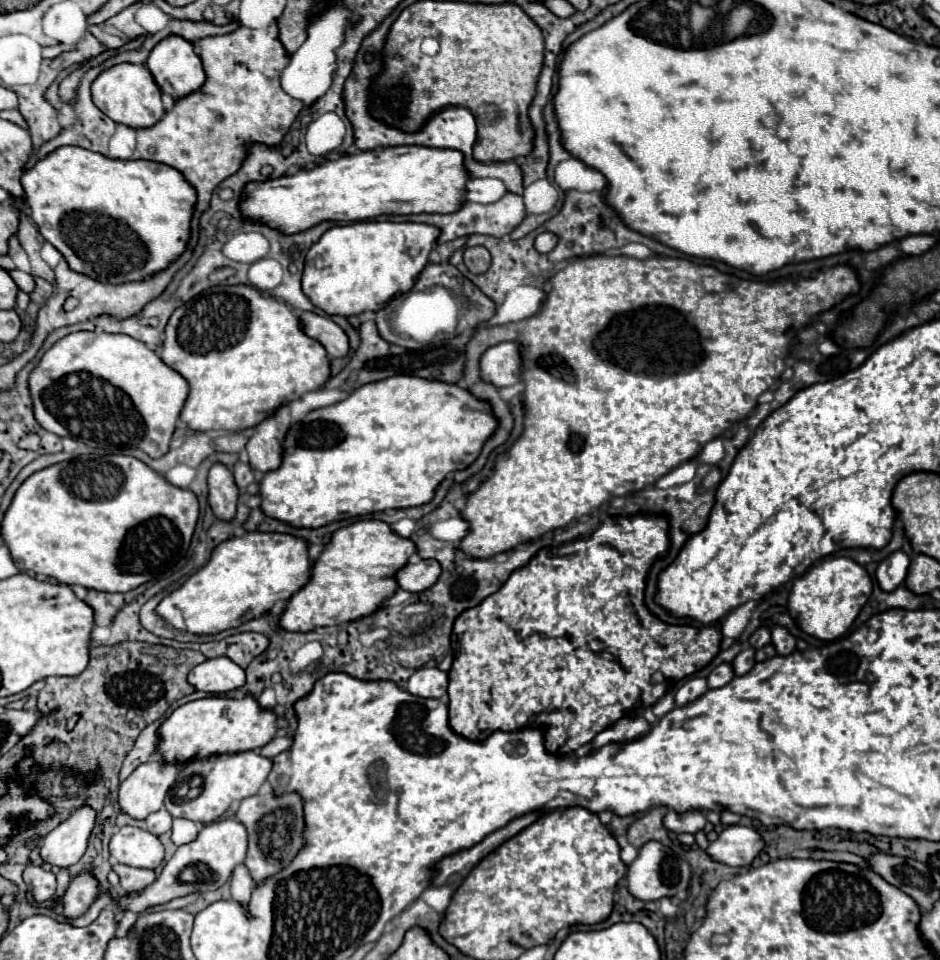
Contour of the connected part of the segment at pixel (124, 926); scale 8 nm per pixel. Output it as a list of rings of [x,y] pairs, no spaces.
[[[125,912],[125,914],[123,914],[123,920],[121,920],[121,924],[119,924],[117,936],[119,936],[119,938],[129,936],[129,932],[131,932],[131,930],[133,930],[133,926],[135,926],[135,922],[137,922],[137,916],[135,916],[135,914],[131,914],[131,912]]]

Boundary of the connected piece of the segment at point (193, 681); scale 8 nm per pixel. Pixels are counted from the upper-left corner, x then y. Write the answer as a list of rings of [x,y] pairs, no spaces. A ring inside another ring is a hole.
[[[221,656],[195,666],[187,680],[195,690],[207,694],[225,694],[245,684],[245,670],[239,668],[233,660]]]

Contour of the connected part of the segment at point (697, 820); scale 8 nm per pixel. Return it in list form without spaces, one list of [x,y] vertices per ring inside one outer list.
[[[669,810],[665,814],[665,828],[681,834],[681,832],[699,832],[703,830],[707,824],[707,818],[705,818],[705,812],[703,810],[687,810],[687,812],[675,812],[675,810]]]

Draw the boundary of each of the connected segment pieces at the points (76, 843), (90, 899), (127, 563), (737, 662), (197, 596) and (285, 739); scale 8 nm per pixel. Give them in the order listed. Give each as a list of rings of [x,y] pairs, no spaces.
[[[87,806],[87,808],[75,810],[59,828],[55,828],[53,832],[49,832],[43,838],[43,844],[39,848],[43,862],[47,862],[51,866],[59,866],[59,868],[69,868],[73,864],[77,864],[81,860],[81,856],[85,854],[85,850],[87,850],[85,842],[89,840],[89,834],[91,834],[93,826],[95,826],[95,810],[93,808]]]
[[[83,870],[71,876],[63,896],[63,916],[67,920],[83,916],[99,894],[101,894],[101,884],[93,874],[93,870]]]
[[[91,454],[91,456],[79,456],[79,458],[69,460],[69,462],[59,462],[59,464],[53,464],[49,468],[43,468],[43,470],[31,474],[19,486],[9,510],[5,512],[5,518],[3,518],[3,524],[1,524],[1,534],[3,534],[5,544],[11,550],[15,566],[19,570],[31,570],[35,574],[53,576],[61,584],[69,584],[69,586],[71,584],[81,584],[85,588],[93,588],[93,590],[101,590],[101,592],[129,592],[129,590],[133,590],[133,588],[137,588],[145,582],[157,580],[157,576],[171,570],[187,554],[197,518],[199,518],[199,500],[191,490],[173,486],[161,474],[157,474],[155,470],[151,470],[147,464],[143,464],[141,460],[137,460],[133,456],[123,456],[123,454],[103,454],[103,456],[99,456],[99,454]]]
[[[745,648],[745,650],[739,652],[739,654],[735,656],[735,660],[731,662],[735,676],[747,674],[747,672],[753,668],[753,664],[755,664],[755,650],[753,650],[753,648]]]
[[[249,532],[241,538],[225,540],[213,550],[211,560],[203,568],[199,568],[179,590],[171,592],[161,600],[157,612],[173,628],[191,634],[217,634],[229,628],[237,628],[251,618],[261,618],[273,608],[275,602],[289,600],[311,580],[313,562],[309,558],[307,546],[309,544],[303,538],[277,532]]]
[[[277,736],[277,738],[273,738],[269,744],[265,744],[265,746],[259,750],[259,754],[265,756],[265,758],[273,758],[273,756],[277,756],[279,752],[287,750],[289,746],[291,746],[291,738],[289,738],[289,736]]]

